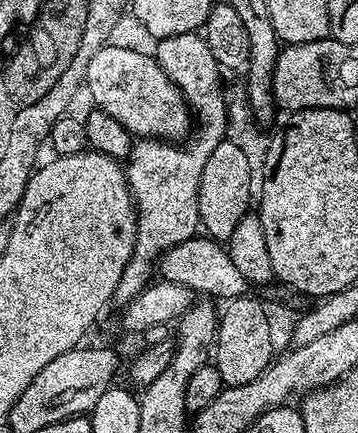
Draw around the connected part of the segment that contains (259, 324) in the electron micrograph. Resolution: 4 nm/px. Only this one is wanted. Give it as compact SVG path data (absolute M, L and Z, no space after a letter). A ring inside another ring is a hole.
M244 295L228 300L224 306L226 308L222 308L218 318L213 363L224 386L239 386L253 381L272 362L275 353L268 323L268 310L251 296Z

